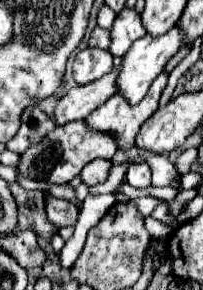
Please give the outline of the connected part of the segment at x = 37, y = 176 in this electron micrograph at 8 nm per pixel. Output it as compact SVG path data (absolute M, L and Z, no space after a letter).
M73 121L61 127L55 127L51 133L47 133L39 143L31 145L19 159L17 165L17 183L27 191L43 191L47 193L49 185L69 183L73 177L81 173L81 169L93 161L93 159L111 159L117 151L115 139L111 133L99 133L91 131L85 121Z

